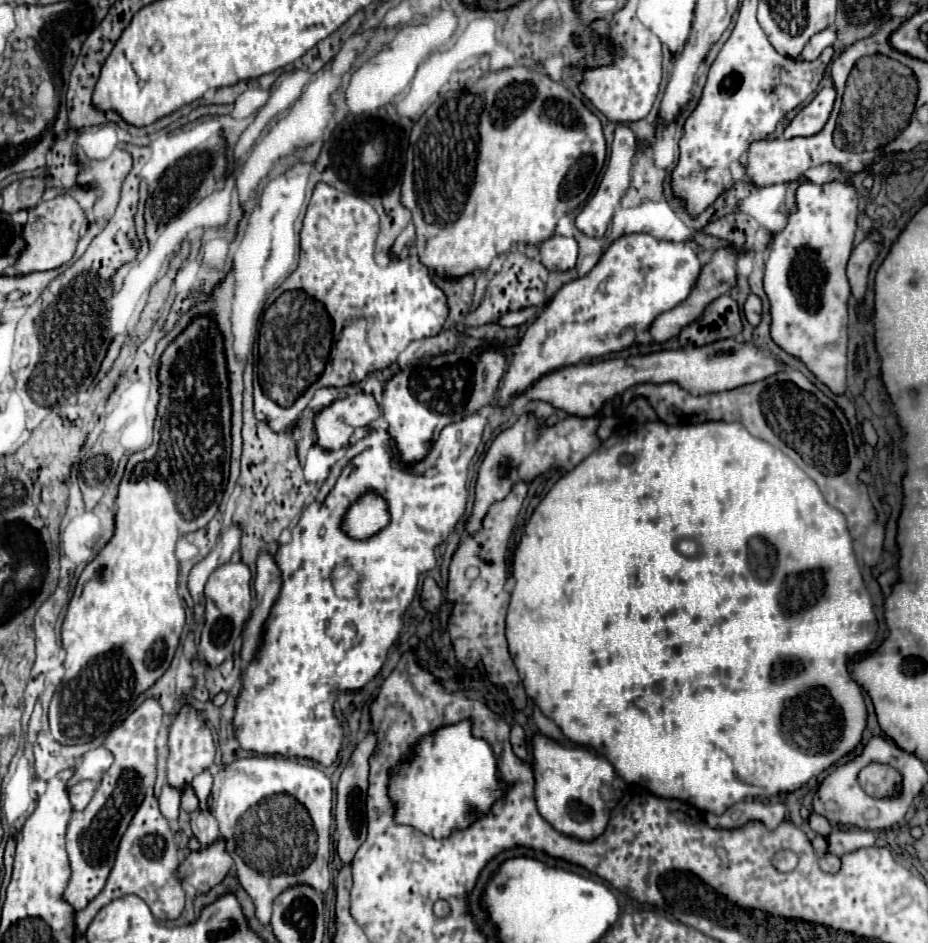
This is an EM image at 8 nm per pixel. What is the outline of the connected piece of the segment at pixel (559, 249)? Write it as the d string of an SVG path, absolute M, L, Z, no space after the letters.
M552 236L540 246L540 260L548 270L572 270L578 258L578 242L566 236Z

